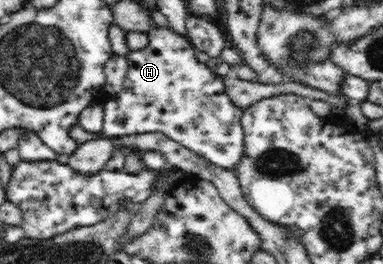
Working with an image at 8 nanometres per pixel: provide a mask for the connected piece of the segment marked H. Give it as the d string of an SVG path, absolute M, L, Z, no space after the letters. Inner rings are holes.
M156 25L146 34L149 45L145 49L131 51L126 57L128 72L123 89L103 102L102 135L115 139L136 134L161 133L177 141L177 144L187 147L208 164L216 168L235 170L243 161L246 149L241 123L244 109L231 102L221 76L216 75L213 79L201 77L203 63L196 58L196 50L187 37L179 35L169 27L159 28Z

